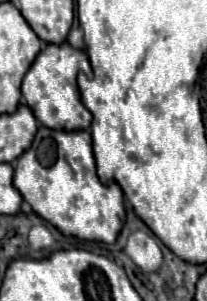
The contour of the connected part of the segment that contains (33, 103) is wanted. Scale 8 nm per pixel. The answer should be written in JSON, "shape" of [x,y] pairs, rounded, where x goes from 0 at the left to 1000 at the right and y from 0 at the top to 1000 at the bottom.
{"shape":[[[329,143],[300,150],[222,150],[213,169],[184,176],[174,203],[135,229],[106,269],[106,322],[164,389],[222,415],[232,429],[300,429],[300,435],[415,435],[444,409],[444,375],[396,349],[367,256],[396,229],[396,203],[425,203],[406,169],[348,163]]]}

